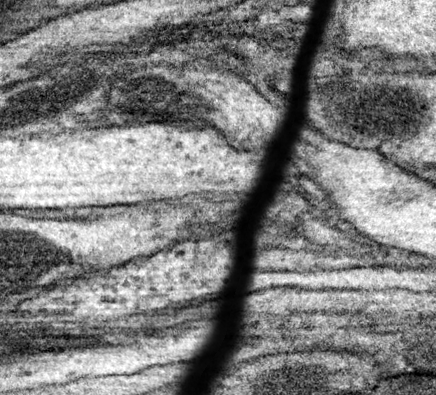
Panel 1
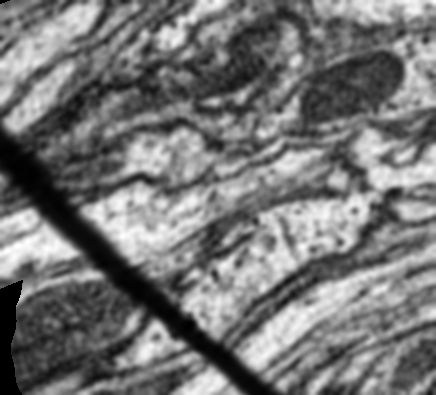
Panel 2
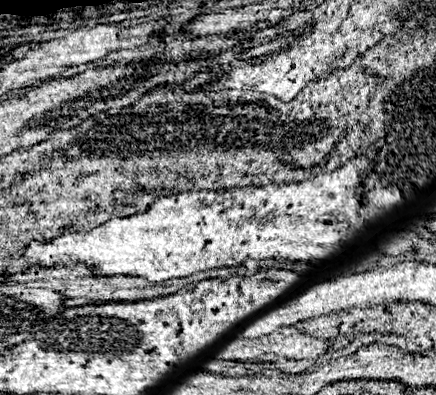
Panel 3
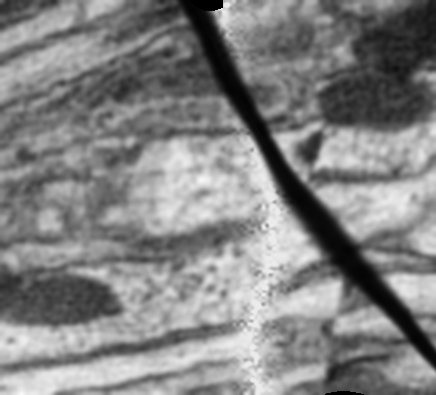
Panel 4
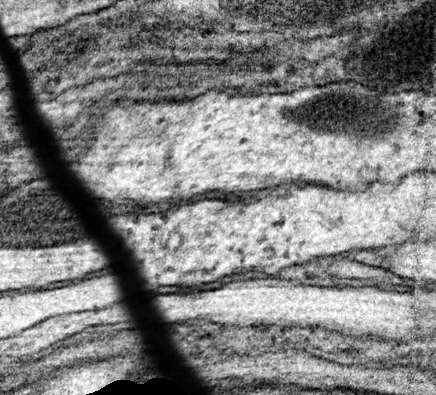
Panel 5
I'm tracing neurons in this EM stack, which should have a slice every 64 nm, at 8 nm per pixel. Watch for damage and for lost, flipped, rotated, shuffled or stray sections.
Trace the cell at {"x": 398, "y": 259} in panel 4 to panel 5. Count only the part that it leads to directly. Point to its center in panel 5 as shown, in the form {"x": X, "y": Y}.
{"x": 344, "y": 268}

